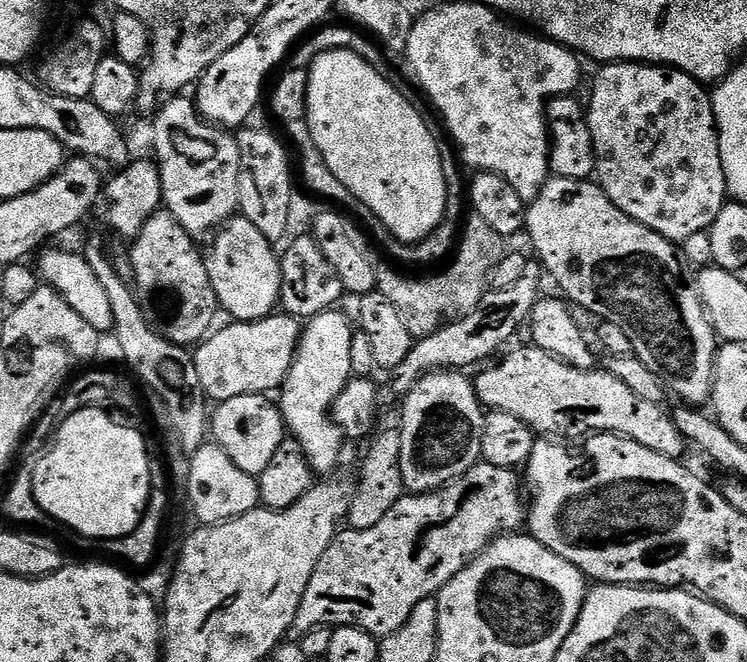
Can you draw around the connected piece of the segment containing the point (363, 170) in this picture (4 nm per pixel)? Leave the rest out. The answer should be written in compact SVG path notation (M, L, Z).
M351 47L329 48L319 54L321 56L313 64L309 63L307 65L306 114L308 115L308 125L310 126L310 138L314 142L314 146L322 154L326 166L330 166L330 174L334 174L334 178L338 178L338 182L342 182L342 186L346 186L346 190L350 190L350 194L354 194L354 198L358 198L358 202L370 206L372 213L378 217L381 224L397 240L406 244L419 244L421 240L431 236L440 227L440 223L444 221L448 211L448 183L442 174L441 141L439 139L436 140L435 134L428 129L428 124L424 121L423 114L380 73L381 69L377 65L363 60Z

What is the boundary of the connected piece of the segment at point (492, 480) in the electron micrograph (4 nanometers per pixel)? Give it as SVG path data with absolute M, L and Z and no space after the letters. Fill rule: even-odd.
M483 462L476 464L462 478L450 482L444 488L439 488L437 492L422 492L419 494L405 494L395 506L387 512L379 522L370 526L370 530L358 530L357 528L348 528L341 531L332 540L331 546L322 554L322 562L314 566L314 574L310 574L310 586L306 586L306 594L302 594L302 602L298 606L298 614L294 618L292 628L297 633L303 634L314 630L315 628L341 628L342 626L354 626L358 630L366 630L371 636L383 638L394 634L410 618L414 606L418 602L433 599L441 592L449 582L463 570L471 560L476 559L497 536L505 534L516 534L525 527L526 524L526 500L520 497L520 488L522 492L522 480L516 477L517 473L511 468L499 468L493 464Z

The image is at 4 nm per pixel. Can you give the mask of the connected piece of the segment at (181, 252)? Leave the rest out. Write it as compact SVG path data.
M167 210L155 212L130 244L134 291L139 297L144 317L148 319L148 324L157 334L174 342L179 348L188 348L201 343L217 323L215 320L218 305L214 286L210 286L208 265L202 252L196 249L196 244L197 241L178 222L178 218L174 218L174 214L170 214Z

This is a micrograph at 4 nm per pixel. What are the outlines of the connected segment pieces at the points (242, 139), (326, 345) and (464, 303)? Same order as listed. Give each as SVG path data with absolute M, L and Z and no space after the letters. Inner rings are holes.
M245 126L239 129L236 141L240 155L238 170L238 209L239 215L245 220L254 222L258 230L267 240L273 242L286 234L286 217L289 215L290 198L294 191L294 168L288 165L288 152L280 145L279 135L271 136L260 128Z
M340 310L323 312L311 317L300 333L300 347L278 392L280 413L284 416L284 427L304 451L313 473L332 474L337 471L340 451L346 445L346 437L332 422L332 403L353 379L350 364L351 338L354 333Z
M469 215L459 229L458 243L446 266L431 274L416 274L420 276L377 271L376 291L385 295L387 301L393 304L409 334L421 340L448 324L466 318L466 314L483 305L484 297L490 291L492 272L506 254L504 244L505 237L499 236L483 218Z

